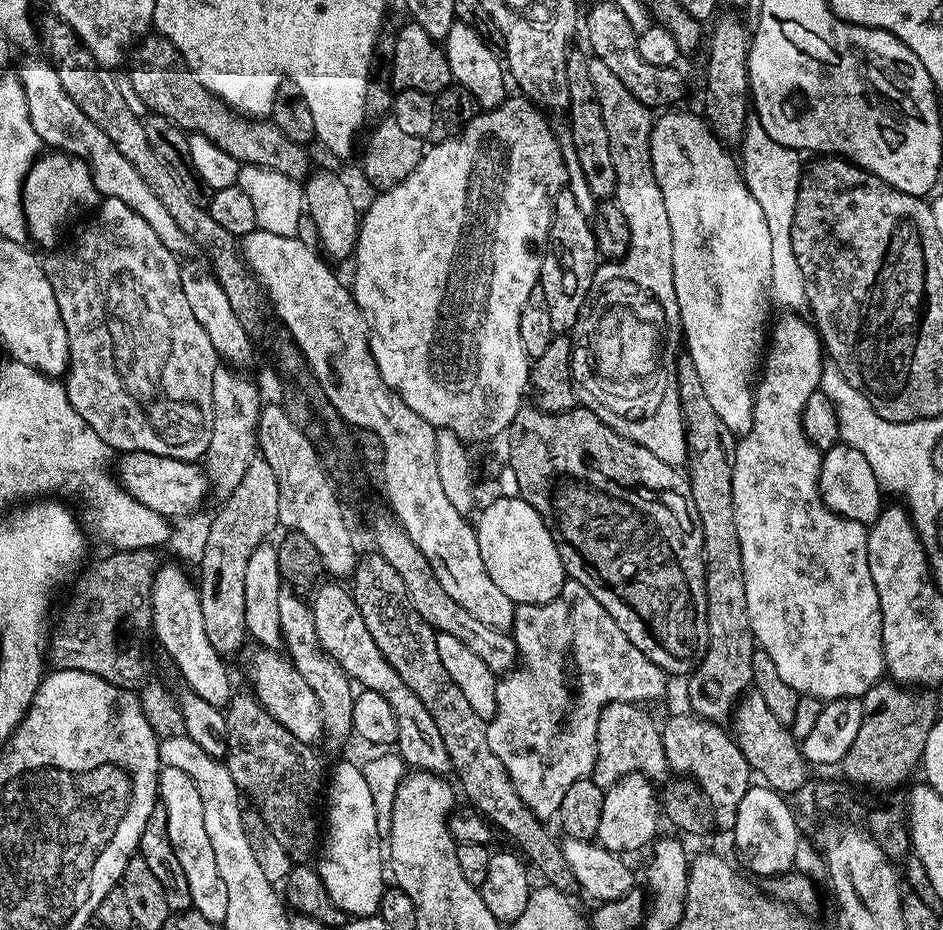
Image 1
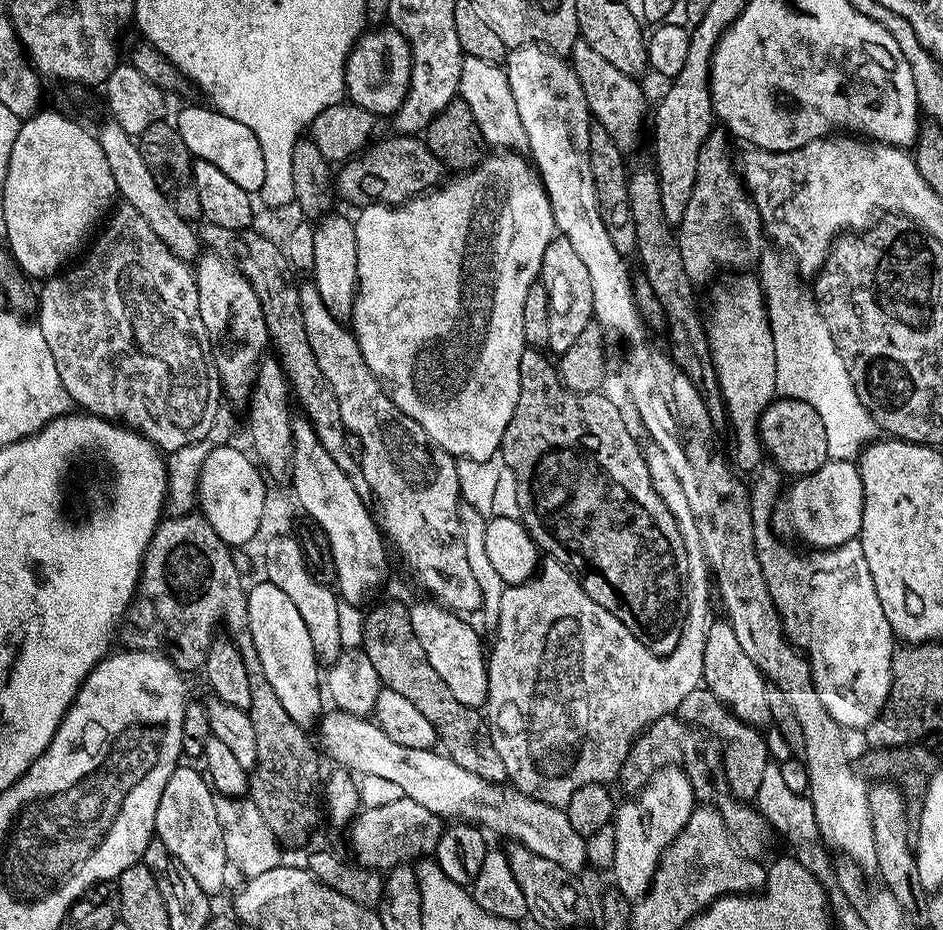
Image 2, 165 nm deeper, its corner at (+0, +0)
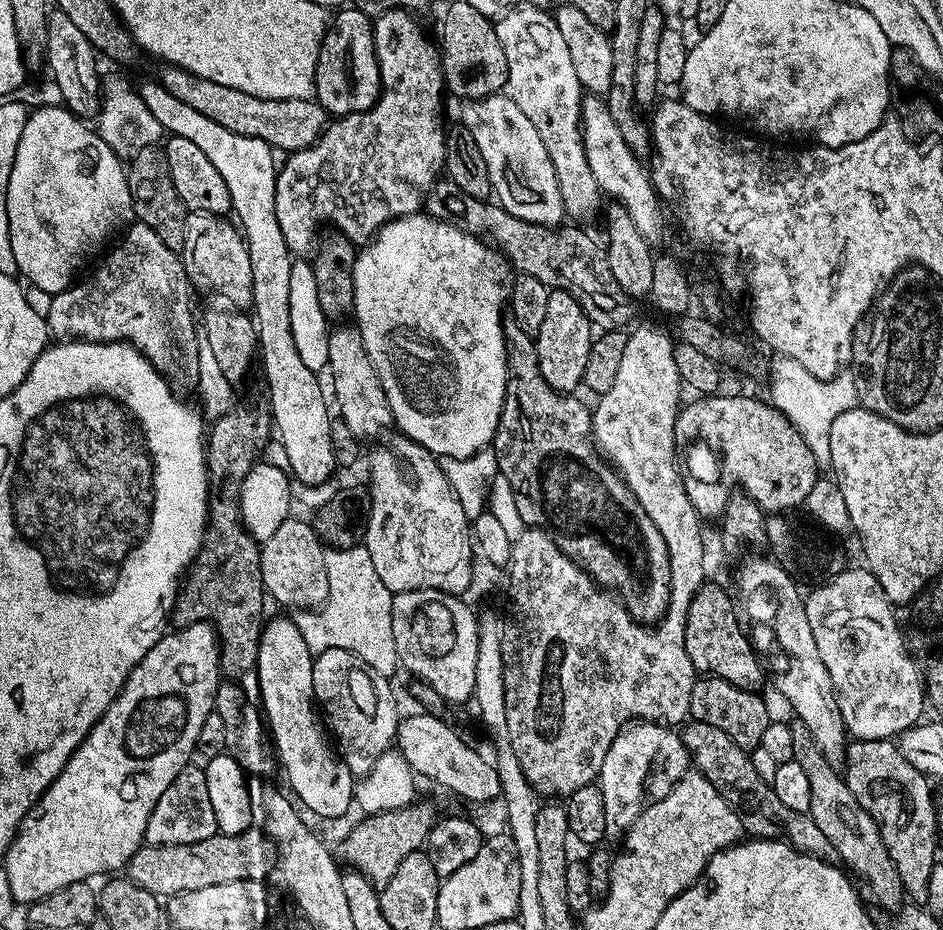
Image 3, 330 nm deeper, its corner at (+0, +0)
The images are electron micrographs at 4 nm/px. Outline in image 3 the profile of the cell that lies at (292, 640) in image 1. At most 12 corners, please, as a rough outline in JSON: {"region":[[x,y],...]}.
{"region":[[307,519],[260,544],[265,593],[291,610],[328,599],[326,548]]}

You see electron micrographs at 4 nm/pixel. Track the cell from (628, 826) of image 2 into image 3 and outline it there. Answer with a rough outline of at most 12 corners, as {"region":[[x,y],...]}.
{"region":[[620,729],[598,783],[627,830],[690,771],[683,735]]}

